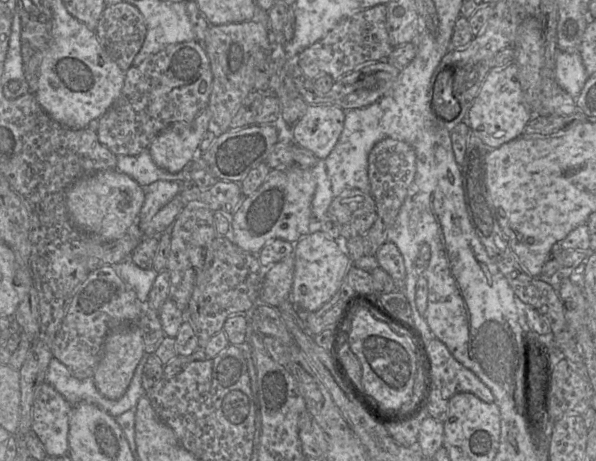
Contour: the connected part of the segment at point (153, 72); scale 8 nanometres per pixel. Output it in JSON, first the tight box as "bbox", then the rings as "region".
{"bbox":[97,40,213,156],"region":[[[194,40],[169,46],[149,56],[139,66],[132,66],[125,76],[119,97],[99,118],[97,136],[100,143],[115,155],[137,156],[148,149],[151,142],[170,125],[191,122],[207,109],[212,92],[213,75],[209,58],[202,43]]]}

